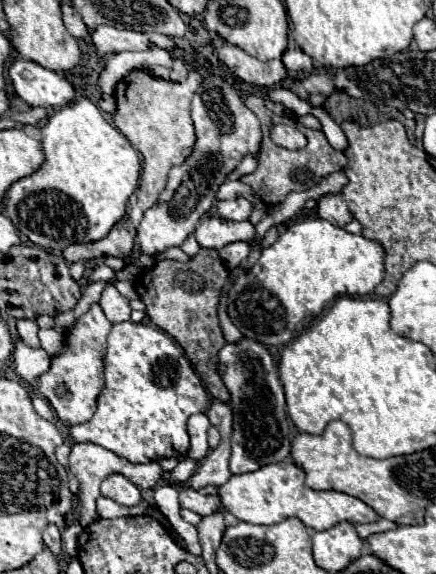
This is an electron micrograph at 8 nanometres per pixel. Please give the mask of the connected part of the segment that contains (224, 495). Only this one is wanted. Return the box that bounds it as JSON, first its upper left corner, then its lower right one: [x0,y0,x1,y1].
[217,458,379,530]

